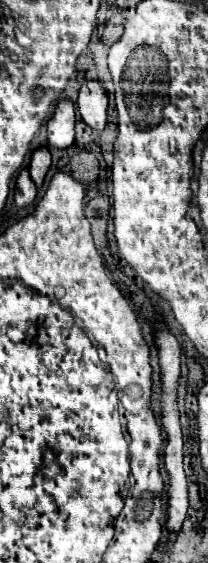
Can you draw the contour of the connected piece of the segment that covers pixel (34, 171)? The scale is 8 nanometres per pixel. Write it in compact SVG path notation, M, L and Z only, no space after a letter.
M40 146L34 150L32 154L32 162L30 162L30 176L36 182L36 186L42 186L42 180L48 172L50 166L50 152L46 146Z

